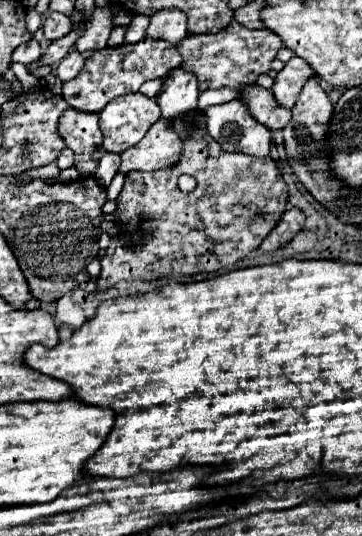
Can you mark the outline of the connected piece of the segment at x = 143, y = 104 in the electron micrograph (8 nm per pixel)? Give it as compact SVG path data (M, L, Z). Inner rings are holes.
M140 92L124 94L104 106L100 112L100 130L104 134L104 148L122 154L132 144L140 142L148 126L158 120L158 104Z

